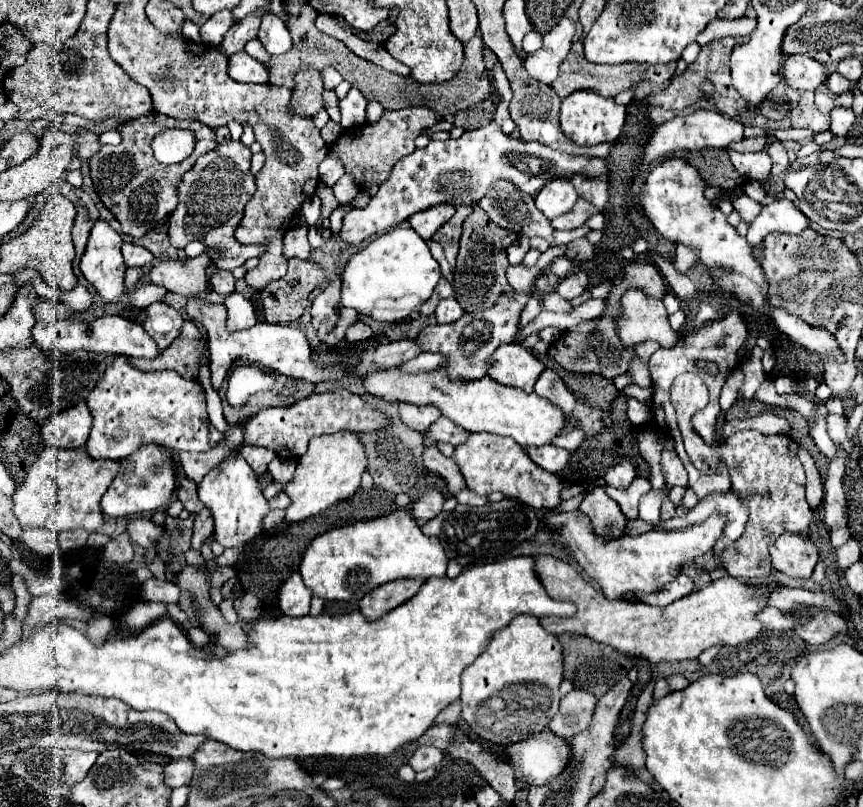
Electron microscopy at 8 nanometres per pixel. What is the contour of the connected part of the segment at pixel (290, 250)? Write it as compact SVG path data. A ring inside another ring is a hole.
M306 225L304 227L292 227L284 239L282 239L282 255L286 259L298 257L298 259L308 259L310 257L310 243L306 237Z

